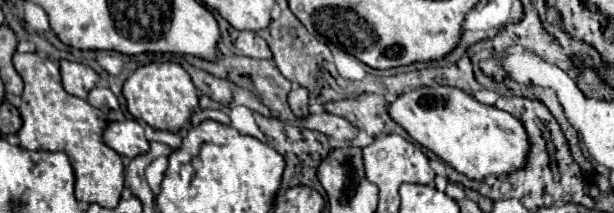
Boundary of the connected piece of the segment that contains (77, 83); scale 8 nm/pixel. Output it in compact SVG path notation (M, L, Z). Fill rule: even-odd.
M61 60L59 66L61 66L63 88L71 96L79 96L79 98L85 100L89 96L89 92L99 82L99 74L91 66L77 64L77 62L67 62L67 60Z

